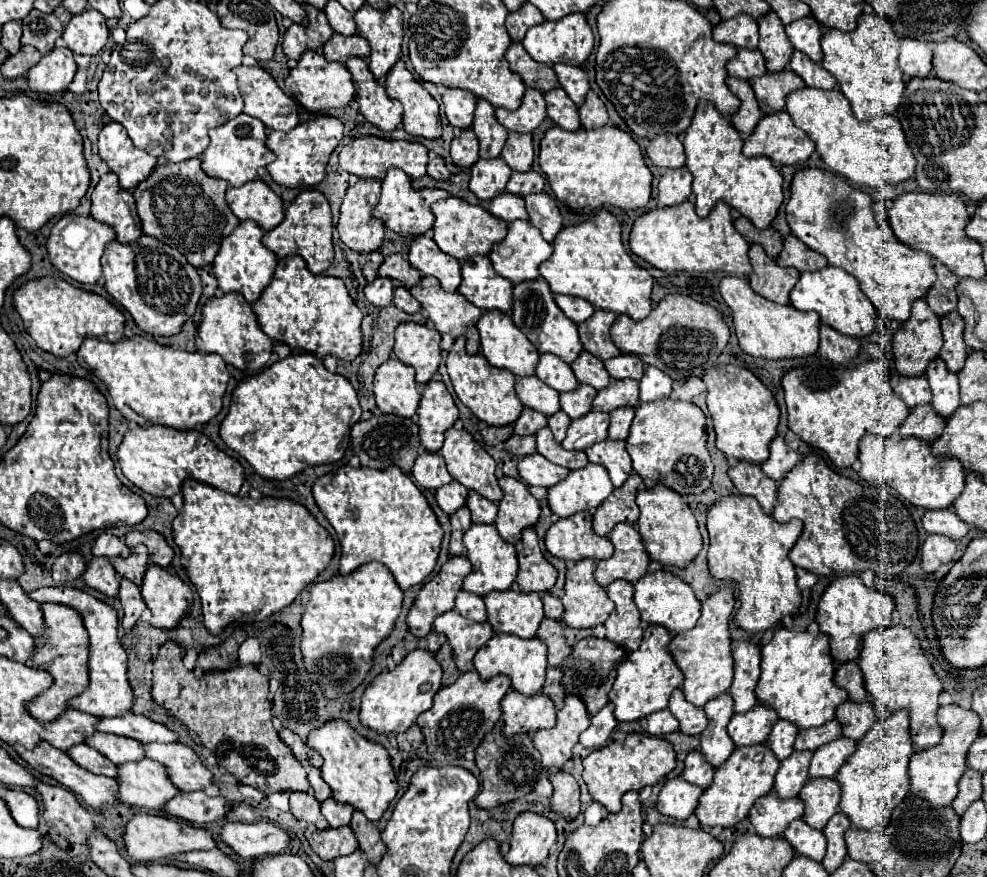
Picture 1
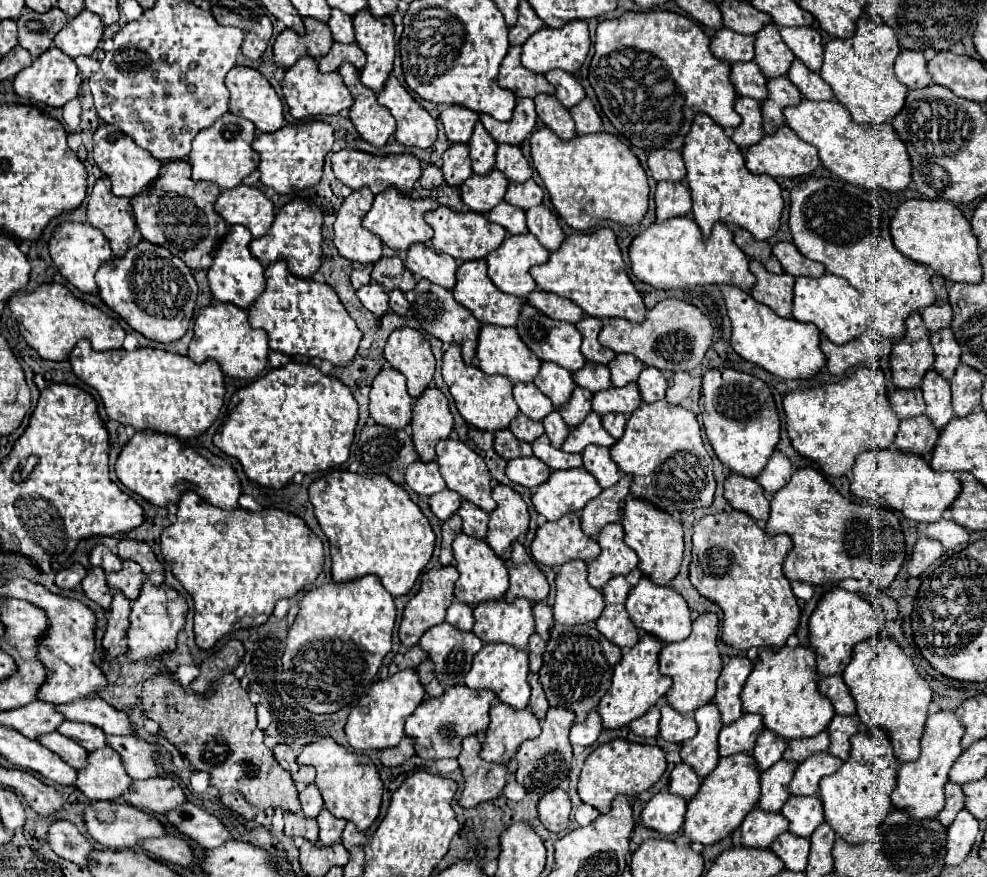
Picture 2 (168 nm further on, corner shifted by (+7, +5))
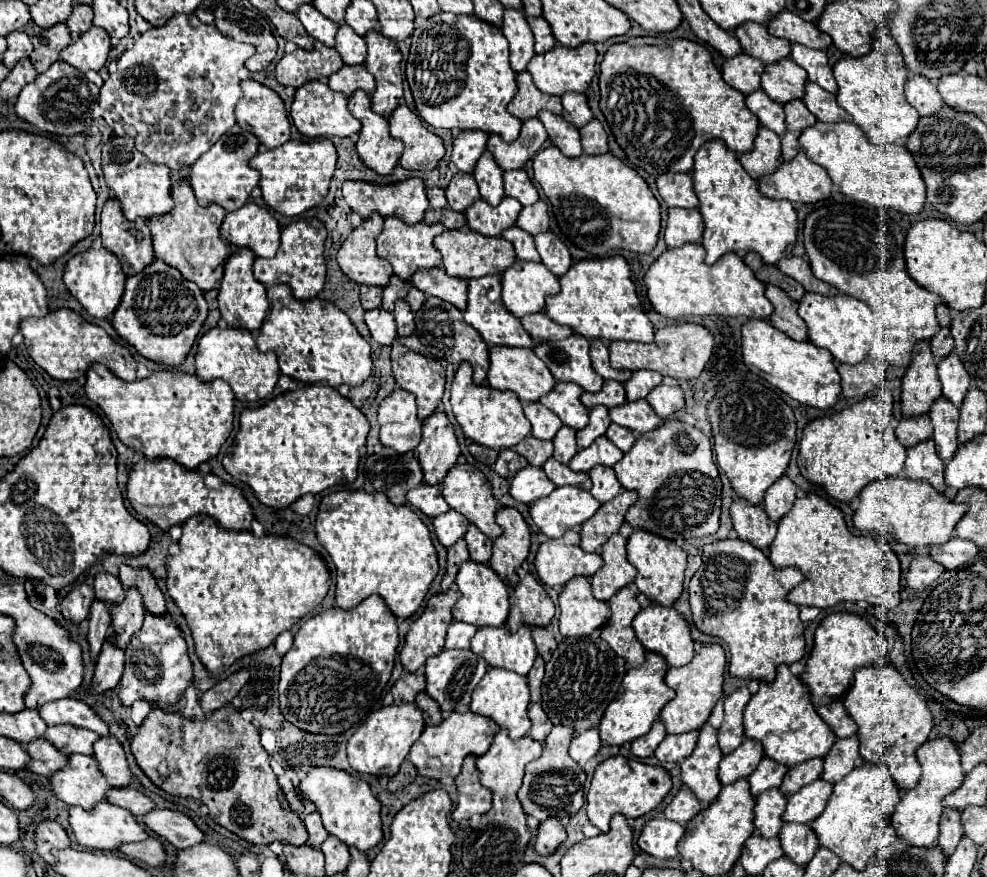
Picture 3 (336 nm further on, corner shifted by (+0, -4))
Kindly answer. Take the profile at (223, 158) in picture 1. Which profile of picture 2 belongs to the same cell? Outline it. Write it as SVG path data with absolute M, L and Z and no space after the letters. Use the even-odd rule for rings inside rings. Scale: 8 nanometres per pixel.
M225 113L209 129L203 129L201 133L197 133L193 141L193 149L189 153L193 181L211 181L219 185L221 191L237 187L259 165L259 157L251 149L253 139L255 139L255 125L251 121L245 121L243 117L233 113Z

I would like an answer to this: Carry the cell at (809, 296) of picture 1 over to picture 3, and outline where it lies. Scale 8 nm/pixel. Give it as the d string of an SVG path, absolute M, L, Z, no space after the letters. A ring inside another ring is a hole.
M806 292L804 298L800 300L798 314L808 326L808 340L820 348L826 348L838 362L856 364L866 358L872 340L870 332L872 320L870 320L870 306L864 304L862 300L846 294L836 294L828 298L816 292Z

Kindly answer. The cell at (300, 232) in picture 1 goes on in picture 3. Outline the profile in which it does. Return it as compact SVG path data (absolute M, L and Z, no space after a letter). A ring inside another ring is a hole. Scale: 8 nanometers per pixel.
M302 218L292 222L282 230L282 242L274 258L256 258L254 260L254 276L264 286L274 284L288 284L292 288L292 294L300 300L314 298L326 278L326 266L324 266L324 242L326 242L326 226L318 218Z

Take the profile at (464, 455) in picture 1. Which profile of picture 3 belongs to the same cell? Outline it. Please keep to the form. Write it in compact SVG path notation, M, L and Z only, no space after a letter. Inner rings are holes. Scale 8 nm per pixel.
M456 464L448 470L442 484L444 484L444 498L450 504L450 508L464 514L468 518L468 522L476 524L490 538L496 538L502 534L502 528L496 524L496 500L492 496L492 484L484 476L482 470L478 470L472 464Z

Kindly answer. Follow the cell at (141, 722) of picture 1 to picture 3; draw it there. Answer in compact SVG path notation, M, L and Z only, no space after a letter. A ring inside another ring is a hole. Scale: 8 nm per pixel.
M62 698L60 702L50 702L48 706L40 706L40 716L44 718L44 722L48 722L48 726L70 724L92 730L98 736L110 736L108 724L86 702L78 698Z

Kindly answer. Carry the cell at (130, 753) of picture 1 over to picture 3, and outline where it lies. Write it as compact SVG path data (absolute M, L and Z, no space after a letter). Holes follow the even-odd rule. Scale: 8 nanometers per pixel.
M48 726L46 740L50 740L64 754L94 754L94 742L100 738L96 732L74 726Z

